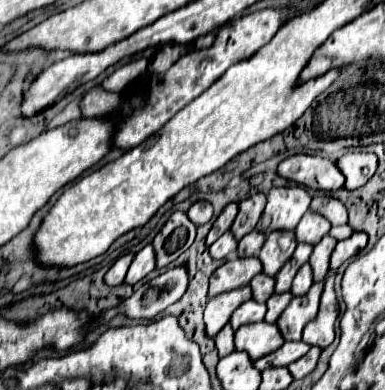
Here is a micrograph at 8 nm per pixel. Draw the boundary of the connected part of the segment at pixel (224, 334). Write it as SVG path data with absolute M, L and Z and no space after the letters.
M224 325L222 331L214 337L216 341L216 349L218 349L218 355L220 357L226 357L234 351L234 331L230 325Z

